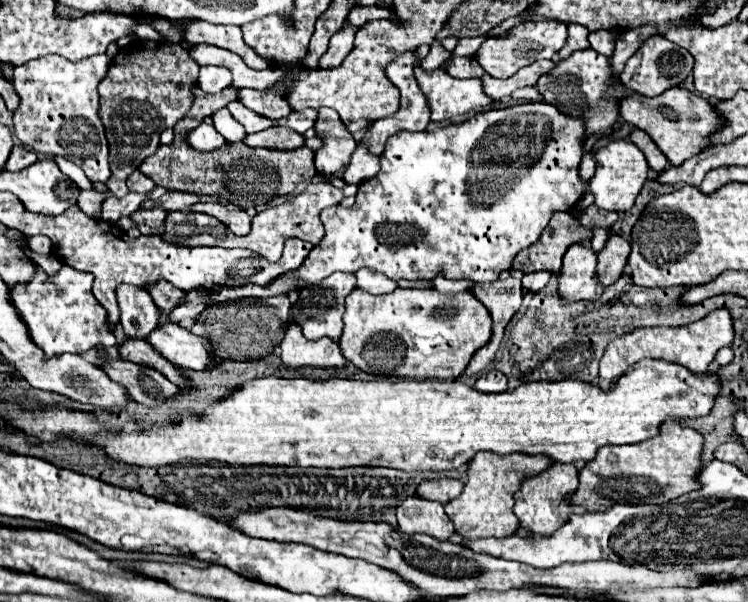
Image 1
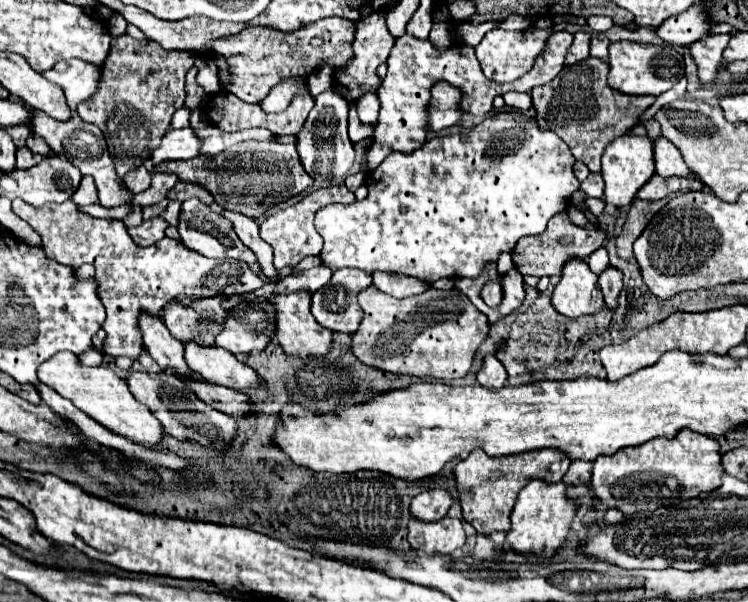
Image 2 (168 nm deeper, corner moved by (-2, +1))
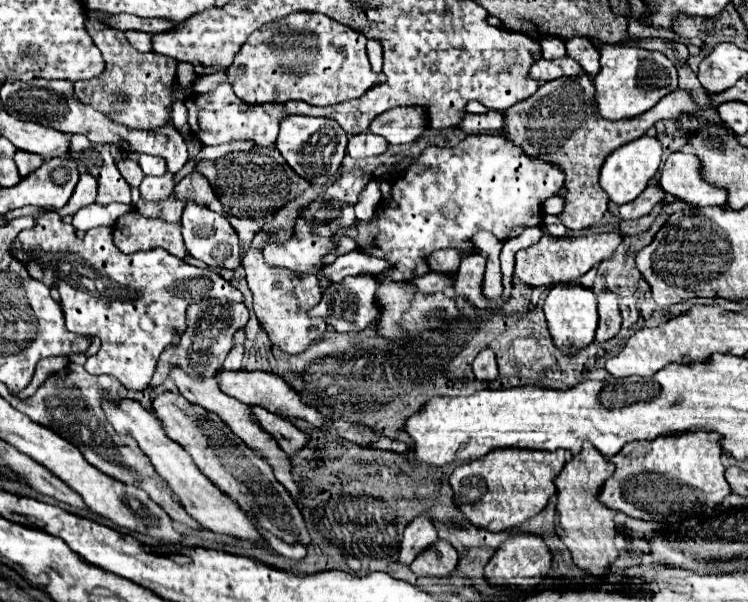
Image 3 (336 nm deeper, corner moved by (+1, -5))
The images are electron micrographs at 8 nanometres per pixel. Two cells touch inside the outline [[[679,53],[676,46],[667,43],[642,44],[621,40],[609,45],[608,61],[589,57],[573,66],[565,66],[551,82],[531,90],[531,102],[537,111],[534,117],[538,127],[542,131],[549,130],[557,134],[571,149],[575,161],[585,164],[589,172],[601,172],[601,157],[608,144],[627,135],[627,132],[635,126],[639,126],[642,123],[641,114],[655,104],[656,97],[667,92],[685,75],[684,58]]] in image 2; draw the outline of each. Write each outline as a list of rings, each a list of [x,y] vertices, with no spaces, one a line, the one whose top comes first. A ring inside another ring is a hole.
[[[629,40],[613,42],[608,49],[607,85],[628,96],[661,96],[686,73],[684,58],[679,53],[676,46],[667,43],[642,44]]]
[[[589,57],[573,66],[565,66],[551,82],[531,90],[535,120],[542,131],[557,134],[571,149],[575,161],[582,162],[589,172],[601,172],[605,148],[641,122],[641,114],[655,104],[656,97],[628,96],[607,85],[608,61]]]

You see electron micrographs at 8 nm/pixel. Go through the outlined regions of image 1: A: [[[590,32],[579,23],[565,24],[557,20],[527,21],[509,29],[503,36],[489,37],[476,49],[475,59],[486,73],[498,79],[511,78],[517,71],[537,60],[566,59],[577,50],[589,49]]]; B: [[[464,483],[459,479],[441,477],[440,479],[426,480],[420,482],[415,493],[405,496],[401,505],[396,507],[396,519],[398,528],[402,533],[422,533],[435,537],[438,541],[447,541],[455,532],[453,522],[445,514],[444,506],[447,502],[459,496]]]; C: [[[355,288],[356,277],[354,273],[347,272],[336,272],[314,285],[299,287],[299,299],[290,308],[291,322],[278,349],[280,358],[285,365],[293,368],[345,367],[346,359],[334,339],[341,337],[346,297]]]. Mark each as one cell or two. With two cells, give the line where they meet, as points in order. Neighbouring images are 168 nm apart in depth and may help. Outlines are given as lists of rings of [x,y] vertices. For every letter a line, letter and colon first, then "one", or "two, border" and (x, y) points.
A: two, border (567, 24), (565, 42), (555, 54), (556, 58)
B: two, border (414, 493), (426, 499), (438, 500), (444, 505)
C: two, border (291, 321), (300, 327), (301, 333), (307, 338), (315, 339), (328, 336), (333, 339)

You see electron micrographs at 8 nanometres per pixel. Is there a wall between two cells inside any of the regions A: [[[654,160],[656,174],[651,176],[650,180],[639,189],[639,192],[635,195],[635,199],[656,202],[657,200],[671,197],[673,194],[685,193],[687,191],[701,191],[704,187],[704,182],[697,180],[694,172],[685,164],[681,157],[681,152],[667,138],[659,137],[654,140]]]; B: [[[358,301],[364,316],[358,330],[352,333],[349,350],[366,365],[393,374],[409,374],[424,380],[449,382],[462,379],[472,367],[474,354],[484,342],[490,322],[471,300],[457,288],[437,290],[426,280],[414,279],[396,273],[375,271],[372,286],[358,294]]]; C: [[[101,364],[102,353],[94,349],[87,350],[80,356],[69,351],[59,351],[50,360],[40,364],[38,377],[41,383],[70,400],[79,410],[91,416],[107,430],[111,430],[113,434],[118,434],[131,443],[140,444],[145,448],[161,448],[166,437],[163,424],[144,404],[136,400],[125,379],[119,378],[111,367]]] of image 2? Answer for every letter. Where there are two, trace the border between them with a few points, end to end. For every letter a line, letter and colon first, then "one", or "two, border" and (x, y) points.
A: two, border (656, 173), (663, 177), (694, 177)
B: two, border (372, 285), (397, 298), (418, 294), (431, 288)
C: two, border (77, 356), (77, 360), (83, 366), (101, 366)

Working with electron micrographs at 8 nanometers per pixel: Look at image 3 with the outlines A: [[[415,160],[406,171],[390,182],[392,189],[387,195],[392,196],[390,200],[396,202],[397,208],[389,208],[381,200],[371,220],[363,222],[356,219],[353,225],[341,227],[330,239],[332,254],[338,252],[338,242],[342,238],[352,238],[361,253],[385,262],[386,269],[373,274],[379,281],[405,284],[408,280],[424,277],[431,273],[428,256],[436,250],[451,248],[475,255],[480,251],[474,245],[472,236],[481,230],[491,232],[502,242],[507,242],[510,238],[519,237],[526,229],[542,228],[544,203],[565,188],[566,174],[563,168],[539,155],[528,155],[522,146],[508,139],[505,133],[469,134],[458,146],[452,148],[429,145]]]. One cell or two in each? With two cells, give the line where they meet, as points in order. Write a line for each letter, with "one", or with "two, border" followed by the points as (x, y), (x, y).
A: one

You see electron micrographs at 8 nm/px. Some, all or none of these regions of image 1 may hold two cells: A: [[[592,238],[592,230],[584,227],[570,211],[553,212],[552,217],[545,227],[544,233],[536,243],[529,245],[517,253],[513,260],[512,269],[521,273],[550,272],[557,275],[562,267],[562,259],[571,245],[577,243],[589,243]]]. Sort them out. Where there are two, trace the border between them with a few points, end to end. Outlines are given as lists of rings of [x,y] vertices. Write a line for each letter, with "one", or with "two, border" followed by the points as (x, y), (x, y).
A: one

